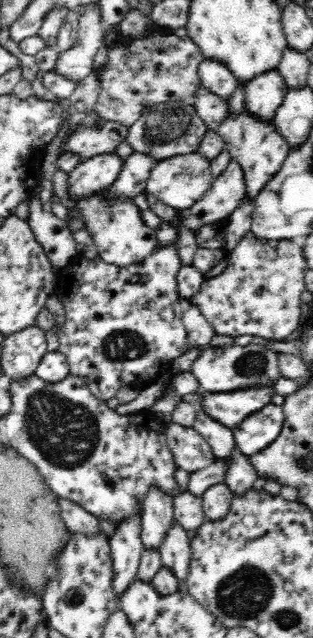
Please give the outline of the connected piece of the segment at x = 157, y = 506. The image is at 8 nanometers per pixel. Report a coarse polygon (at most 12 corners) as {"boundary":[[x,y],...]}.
{"boundary":[[150,488],[140,514],[144,551],[160,551],[175,522],[173,498]]}

